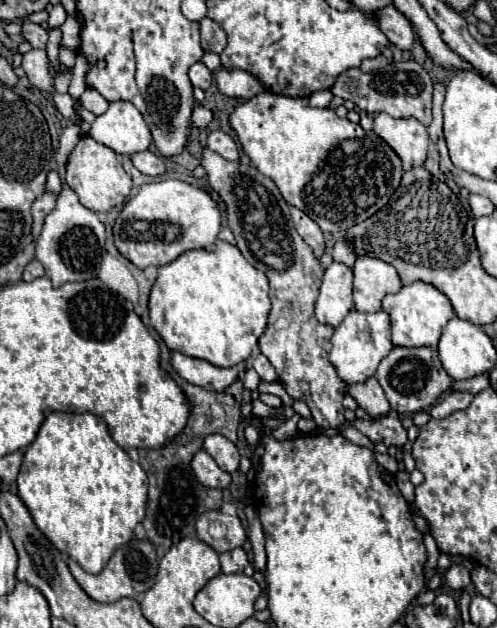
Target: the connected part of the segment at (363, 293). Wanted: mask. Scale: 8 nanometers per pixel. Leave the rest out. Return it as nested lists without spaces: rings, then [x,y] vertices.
[[[357,257],[353,273],[353,301],[355,309],[363,313],[379,311],[381,299],[387,293],[397,293],[403,287],[397,269],[373,257]]]

